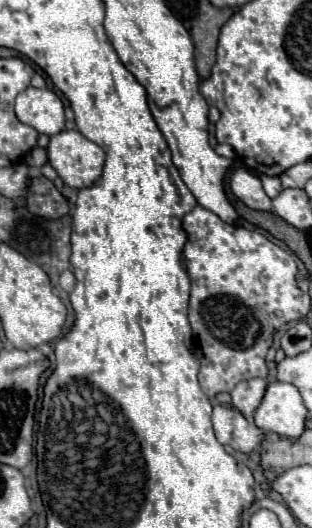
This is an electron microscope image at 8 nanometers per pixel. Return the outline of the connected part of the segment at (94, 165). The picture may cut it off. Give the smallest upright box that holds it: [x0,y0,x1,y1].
[48,129,104,189]

